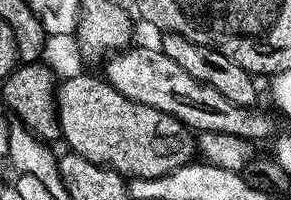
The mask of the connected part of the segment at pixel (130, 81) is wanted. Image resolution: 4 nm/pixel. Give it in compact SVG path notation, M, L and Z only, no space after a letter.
M129 47L112 54L105 72L106 82L129 100L175 116L189 130L194 132L219 132L231 134L252 141L267 138L273 131L269 116L257 113L250 107L235 106L213 86L191 77L160 48Z

